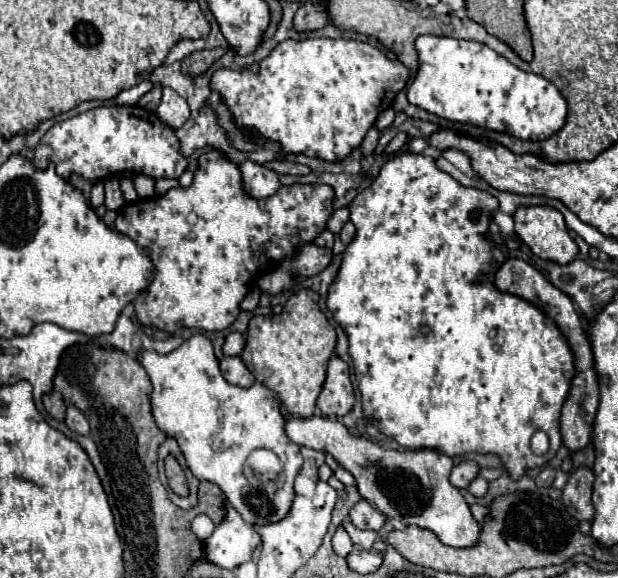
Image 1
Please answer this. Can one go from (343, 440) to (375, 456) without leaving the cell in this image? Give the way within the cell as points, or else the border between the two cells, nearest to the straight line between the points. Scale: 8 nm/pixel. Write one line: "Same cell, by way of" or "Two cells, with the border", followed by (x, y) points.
Same cell, by way of (360, 445)

